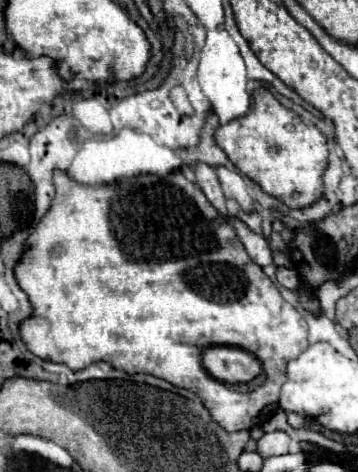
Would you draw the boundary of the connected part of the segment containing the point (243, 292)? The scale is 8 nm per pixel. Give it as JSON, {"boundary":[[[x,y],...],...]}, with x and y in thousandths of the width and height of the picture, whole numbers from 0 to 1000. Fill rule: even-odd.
{"boundary":[[[156,362],[151,367],[151,392],[156,392],[156,417],[145,426],[145,439],[106,472],[101,494],[89,494],[78,502],[67,544],[45,561],[50,604],[61,608],[61,617],[73,617],[73,625],[84,629],[84,638],[95,646],[89,672],[73,676],[56,693],[73,735],[95,752],[106,752],[112,761],[179,769],[196,782],[246,778],[251,773],[251,748],[268,748],[268,765],[296,765],[313,778],[352,786],[363,794],[374,794],[374,790],[436,794],[436,799],[447,799],[447,803],[458,803],[492,820],[514,820],[514,824],[547,833],[570,850],[592,888],[609,892],[615,905],[626,905],[631,913],[698,909],[709,900],[732,900],[737,892],[749,892],[749,883],[777,867],[782,820],[799,807],[804,765],[827,761],[866,731],[860,727],[860,689],[855,689],[849,672],[810,642],[799,642],[788,633],[771,604],[749,591],[749,583],[732,574],[732,566],[715,561],[693,544],[693,536],[682,536],[682,523],[670,519],[670,511],[659,511],[659,489],[637,477],[637,468],[626,460],[615,460],[615,485],[609,485],[609,447],[587,434],[587,426],[570,417],[559,396],[531,388],[503,362],[464,371],[458,383],[441,371],[385,371],[385,375],[363,375],[358,383],[330,383],[313,392],[223,392],[223,388],[201,383],[184,367]],[[581,731],[654,731],[654,735],[676,735],[676,739],[709,748],[726,761],[726,769],[737,773],[737,790],[749,803],[726,820],[715,820],[709,828],[659,828],[659,824],[581,799],[581,790],[570,790],[570,778],[559,773],[559,748]]]}

